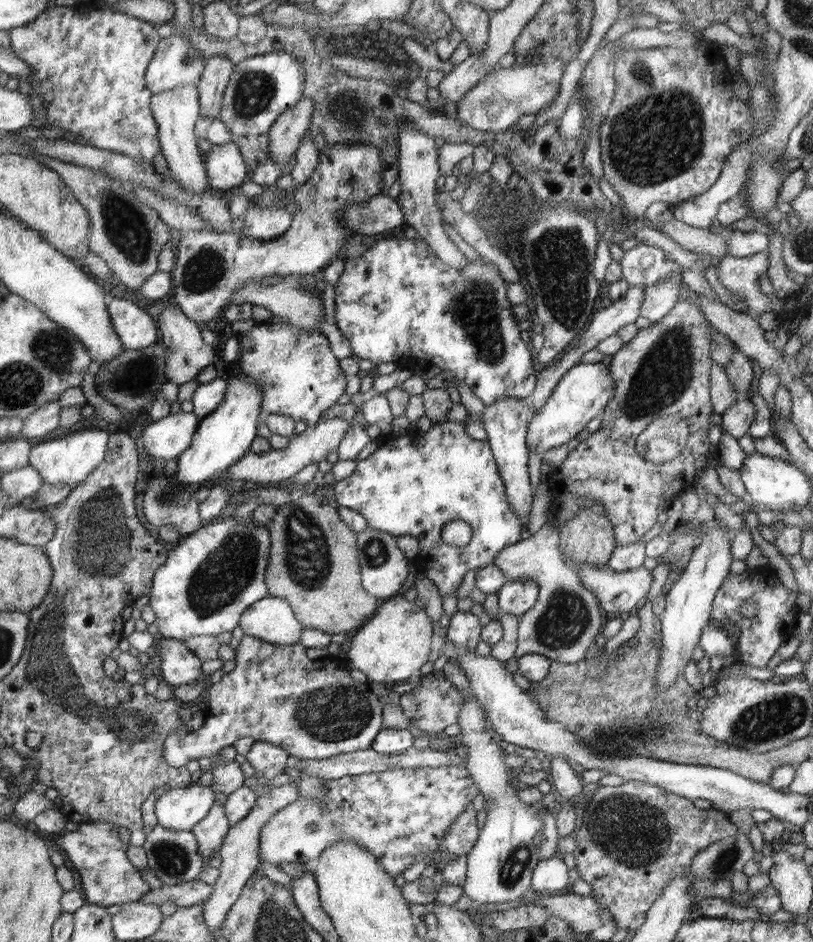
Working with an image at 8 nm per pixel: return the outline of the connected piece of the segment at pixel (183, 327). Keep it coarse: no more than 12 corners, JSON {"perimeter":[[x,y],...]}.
{"perimeter":[[178,304],[158,314],[168,379],[195,380],[212,345]]}

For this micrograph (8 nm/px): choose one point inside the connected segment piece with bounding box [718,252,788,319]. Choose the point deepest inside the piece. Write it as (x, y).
(741, 276)

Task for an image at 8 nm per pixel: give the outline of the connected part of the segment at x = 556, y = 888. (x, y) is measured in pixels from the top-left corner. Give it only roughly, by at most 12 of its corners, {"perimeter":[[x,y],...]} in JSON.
{"perimeter":[[560,855],[541,859],[532,890],[568,891],[568,871]]}

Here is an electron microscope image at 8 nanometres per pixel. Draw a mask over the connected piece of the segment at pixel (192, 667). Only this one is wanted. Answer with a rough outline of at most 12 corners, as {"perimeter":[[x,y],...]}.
{"perimeter":[[158,636],[160,676],[168,685],[190,685],[202,660],[175,638]]}

